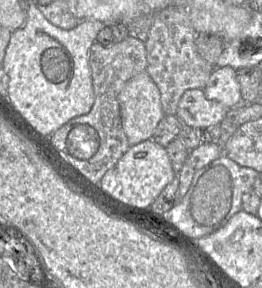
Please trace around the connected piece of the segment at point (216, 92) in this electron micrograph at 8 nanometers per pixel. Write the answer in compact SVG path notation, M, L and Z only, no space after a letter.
M228 66L215 67L202 90L208 100L217 101L228 108L242 103L236 70Z

